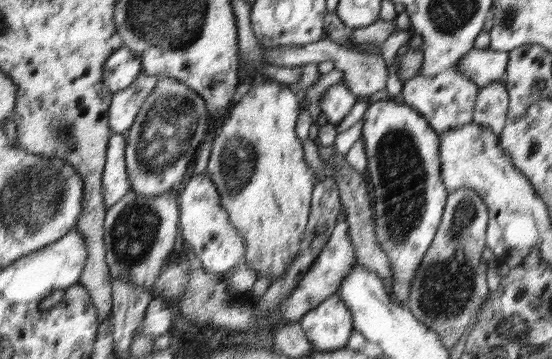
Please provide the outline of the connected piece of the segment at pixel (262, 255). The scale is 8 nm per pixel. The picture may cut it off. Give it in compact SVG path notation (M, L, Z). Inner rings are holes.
M266 78L256 79L252 89L230 109L212 143L209 163L205 173L220 184L224 192L224 209L232 212L232 225L238 233L246 237L247 267L255 270L257 276L268 276L272 282L280 278L295 262L306 234L307 222L311 213L311 200L314 197L315 173L320 178L332 177L334 170L325 166L320 171L310 170L302 142L294 132L296 118L300 116L300 102L294 94L280 86L280 82Z

